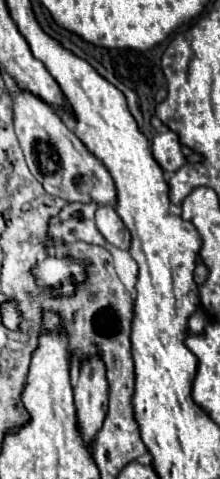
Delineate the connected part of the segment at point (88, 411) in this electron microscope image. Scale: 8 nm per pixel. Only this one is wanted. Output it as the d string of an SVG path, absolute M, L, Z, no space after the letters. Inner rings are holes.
M101 354L87 356L87 360L81 362L79 380L77 380L77 386L73 388L79 428L81 428L83 440L89 446L107 414L109 384L107 384L105 372L107 370L105 370L105 362L103 362Z

